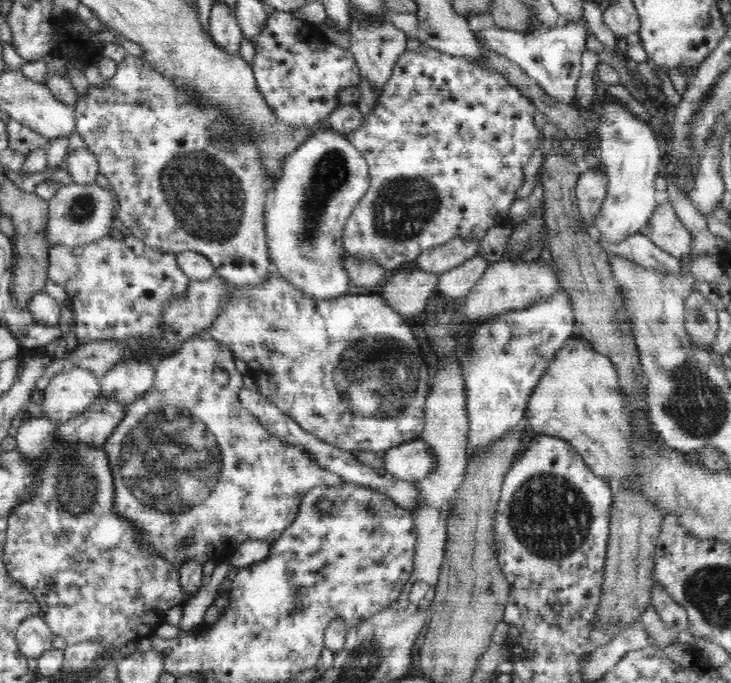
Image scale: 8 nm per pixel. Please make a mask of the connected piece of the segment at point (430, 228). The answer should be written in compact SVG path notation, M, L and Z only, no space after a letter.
M421 42L419 52L412 53L406 50L401 58L397 59L396 66L393 66L392 76L386 80L384 88L378 95L378 104L374 111L364 117L362 125L354 132L350 132L347 139L358 152L362 153L368 165L370 173L370 188L360 198L360 202L354 206L350 218L344 226L343 245L345 252L356 259L366 259L380 266L383 266L388 273L393 273L402 264L416 261L423 252L430 248L438 248L442 244L448 244L452 238L463 238L463 240L482 240L486 232L494 226L504 226L509 222L510 206L517 200L516 192L524 184L524 166L530 162L532 152L536 150L538 143L542 140L534 117L536 116L535 104L522 96L521 90L514 88L494 68L489 70L483 64L466 61L460 57L452 57L432 48Z

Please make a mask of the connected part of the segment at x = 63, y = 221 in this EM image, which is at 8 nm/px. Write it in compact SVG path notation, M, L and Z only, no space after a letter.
M71 182L68 185L60 185L56 194L48 201L48 226L46 226L46 241L48 247L54 245L66 245L70 248L82 246L94 240L100 240L110 234L112 220L117 218L118 201L114 200L114 193L94 184L78 184Z

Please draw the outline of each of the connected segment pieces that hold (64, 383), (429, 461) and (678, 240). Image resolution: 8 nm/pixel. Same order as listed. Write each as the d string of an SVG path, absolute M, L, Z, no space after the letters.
M74 366L54 376L43 391L43 416L64 424L90 408L100 392L100 383L91 370Z
M418 436L416 440L404 442L387 450L384 463L386 470L394 478L416 482L434 470L436 457L430 447Z
M661 199L650 220L640 232L675 258L686 258L692 250L689 230L678 218L672 203L666 199Z

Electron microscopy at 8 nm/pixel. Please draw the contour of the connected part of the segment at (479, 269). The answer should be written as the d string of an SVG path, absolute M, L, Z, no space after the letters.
M476 254L464 262L464 265L456 266L456 268L441 274L436 292L444 298L462 299L478 282L478 279L482 278L482 273L490 265Z

